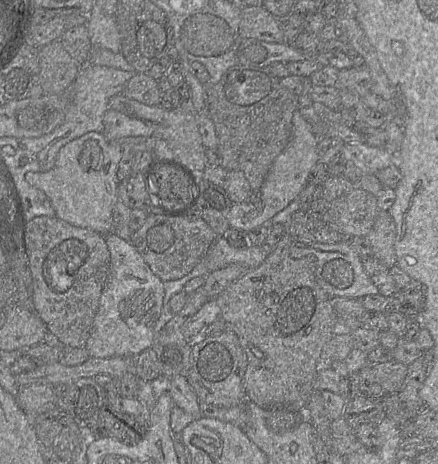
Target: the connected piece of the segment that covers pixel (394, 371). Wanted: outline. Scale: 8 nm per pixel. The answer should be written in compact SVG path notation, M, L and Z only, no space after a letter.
M393 359L380 364L368 363L359 372L361 379L378 383L386 395L400 392L406 378L407 369L407 365Z

